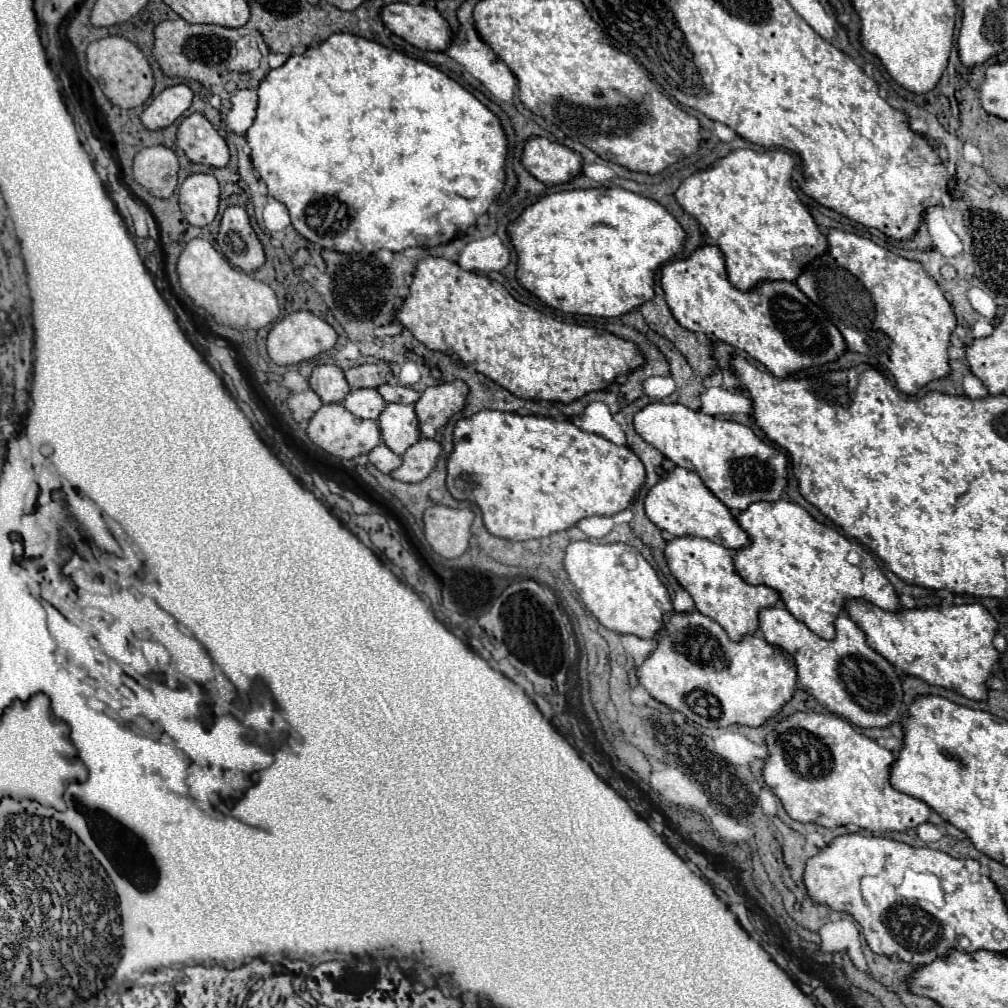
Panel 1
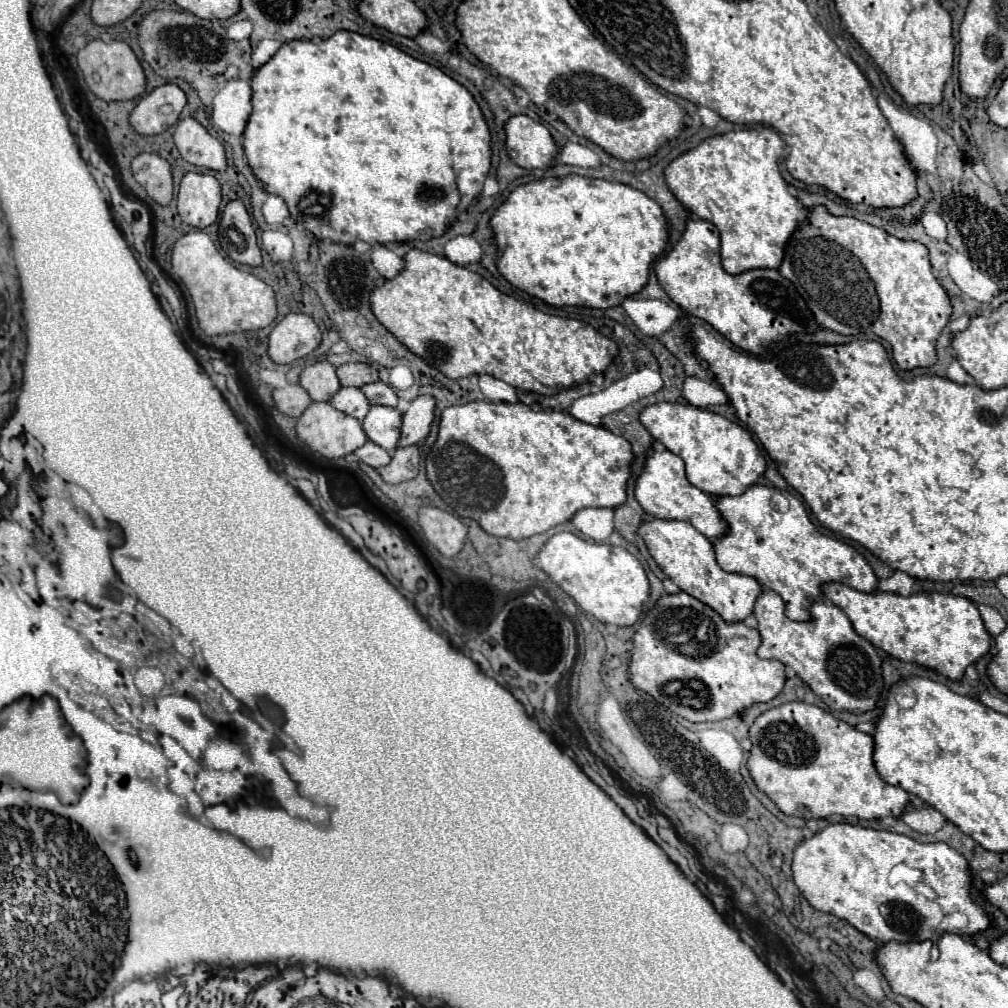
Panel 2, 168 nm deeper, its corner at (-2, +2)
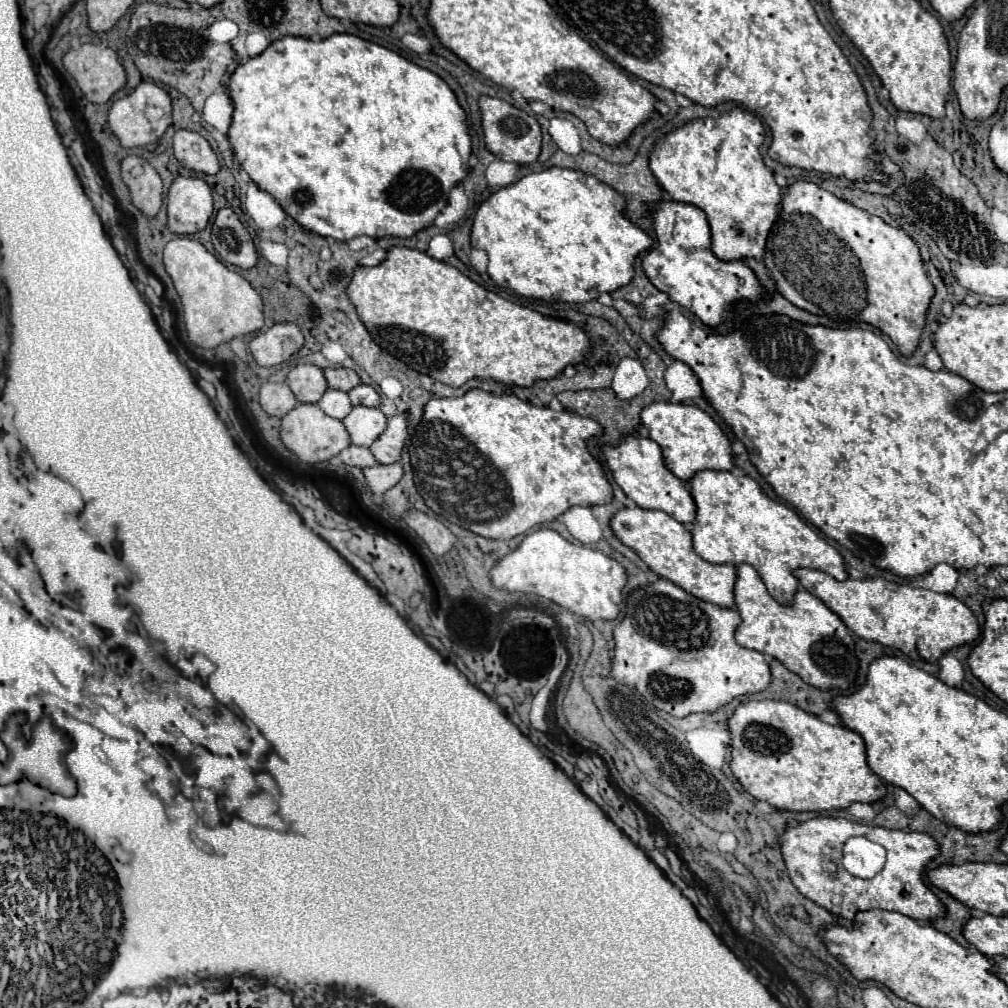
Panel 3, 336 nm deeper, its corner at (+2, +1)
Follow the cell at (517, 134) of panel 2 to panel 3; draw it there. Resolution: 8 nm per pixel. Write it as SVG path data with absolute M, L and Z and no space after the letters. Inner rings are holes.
M482 95L478 99L478 107L480 107L482 129L484 129L484 143L490 153L494 153L498 159L518 163L518 165L526 165L538 159L542 133L538 121L532 115L528 115L526 111L514 107L504 99L488 97L488 95Z

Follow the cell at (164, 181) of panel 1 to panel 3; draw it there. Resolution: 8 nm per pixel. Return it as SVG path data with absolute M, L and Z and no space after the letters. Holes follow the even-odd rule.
M130 155L122 161L122 179L130 191L130 201L146 217L154 217L162 207L162 179L142 157Z

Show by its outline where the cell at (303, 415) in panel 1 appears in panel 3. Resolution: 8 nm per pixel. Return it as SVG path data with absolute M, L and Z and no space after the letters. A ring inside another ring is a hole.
M264 383L260 387L260 407L272 415L272 417L282 417L286 415L290 409L296 407L296 399L294 393L290 391L290 387L286 387L286 383Z

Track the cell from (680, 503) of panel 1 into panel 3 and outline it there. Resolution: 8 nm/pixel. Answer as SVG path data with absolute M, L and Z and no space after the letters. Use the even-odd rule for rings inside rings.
M624 435L618 445L602 445L602 453L606 457L606 463L614 475L614 481L622 487L622 491L642 509L660 509L668 515L672 515L676 521L690 525L696 517L694 499L688 491L688 485L680 481L674 473L670 473L664 465L662 449L656 441L648 437L636 437L636 435Z

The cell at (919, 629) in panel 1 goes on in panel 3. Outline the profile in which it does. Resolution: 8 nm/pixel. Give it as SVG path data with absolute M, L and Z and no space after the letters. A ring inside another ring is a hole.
M806 567L796 569L794 577L798 579L798 585L802 589L818 597L832 613L836 613L856 637L862 637L866 641L878 641L886 647L896 647L908 653L910 643L916 645L914 635L918 635L920 639L916 651L922 659L930 663L936 663L944 651L964 643L972 643L980 635L980 627L974 613L960 599L948 593L900 585L882 577L836 581L832 575L824 571Z

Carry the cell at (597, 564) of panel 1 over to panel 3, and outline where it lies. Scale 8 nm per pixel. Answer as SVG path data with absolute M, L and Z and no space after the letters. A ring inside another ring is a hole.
M538 529L528 533L524 541L512 553L502 557L490 569L490 581L494 583L496 589L504 589L508 593L534 593L538 597L550 599L552 603L576 615L596 621L596 619L616 619L620 611L620 603L622 603L622 587L626 585L626 569L618 561L604 555L602 551L596 551L584 545L574 545L552 529Z

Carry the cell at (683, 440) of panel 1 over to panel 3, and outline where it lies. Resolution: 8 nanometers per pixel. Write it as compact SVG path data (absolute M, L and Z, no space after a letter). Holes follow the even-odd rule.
M650 403L642 409L642 425L648 429L648 437L662 447L666 467L682 481L688 481L702 469L730 471L734 467L730 441L712 417L696 405L686 403Z

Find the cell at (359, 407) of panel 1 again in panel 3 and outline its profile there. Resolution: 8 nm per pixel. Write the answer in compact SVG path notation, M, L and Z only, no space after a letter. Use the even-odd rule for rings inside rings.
M326 389L326 393L324 393L322 399L318 401L318 407L320 407L326 415L330 415L330 417L334 417L334 419L344 419L344 417L350 413L352 403L350 403L350 399L348 399L348 395L346 395L344 391Z

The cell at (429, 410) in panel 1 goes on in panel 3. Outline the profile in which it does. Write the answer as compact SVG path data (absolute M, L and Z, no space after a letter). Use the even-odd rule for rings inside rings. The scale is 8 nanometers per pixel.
M408 413L390 417L386 431L370 445L370 451L380 465L390 465L390 463L400 461L400 453L402 453L406 435L408 435L406 421L408 421Z

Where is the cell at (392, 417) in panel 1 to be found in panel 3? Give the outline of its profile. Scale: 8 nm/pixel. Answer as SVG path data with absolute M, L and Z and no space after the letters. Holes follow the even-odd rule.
M354 407L344 419L342 419L350 441L360 447L370 447L374 439L382 435L386 429L386 415L380 409L372 407Z

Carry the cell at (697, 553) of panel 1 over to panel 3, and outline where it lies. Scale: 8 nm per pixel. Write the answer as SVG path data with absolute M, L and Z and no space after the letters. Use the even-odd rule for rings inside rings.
M624 507L610 519L610 527L614 535L630 547L658 577L664 577L678 587L682 587L686 593L720 605L720 607L732 607L734 605L734 581L736 581L736 569L734 565L714 565L704 561L694 553L690 531L686 525L678 523L674 517L670 517L664 511L656 509L642 509L642 507Z

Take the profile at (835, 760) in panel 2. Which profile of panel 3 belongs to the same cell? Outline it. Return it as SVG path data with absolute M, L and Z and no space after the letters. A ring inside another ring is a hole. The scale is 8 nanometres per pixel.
M774 699L742 701L728 719L730 741L730 771L740 781L744 791L758 801L766 801L776 809L788 811L828 811L846 809L852 801L872 803L886 795L886 783L872 773L866 763L866 747L856 731L842 725L828 725L818 717Z

